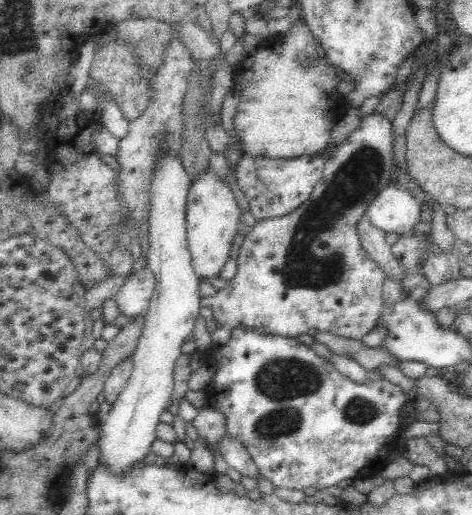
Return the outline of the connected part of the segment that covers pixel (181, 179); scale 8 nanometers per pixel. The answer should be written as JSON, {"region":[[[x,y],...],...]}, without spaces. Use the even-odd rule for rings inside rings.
{"region":[[[160,154],[155,163],[155,172],[150,184],[151,210],[149,213],[149,241],[147,268],[152,271],[155,278],[155,291],[145,315],[144,328],[131,357],[133,357],[133,368],[127,387],[120,393],[115,403],[103,415],[100,422],[99,462],[116,471],[126,471],[138,461],[147,456],[148,448],[155,440],[155,429],[159,423],[160,414],[167,410],[169,400],[174,389],[174,366],[182,351],[180,347],[193,333],[196,321],[199,318],[201,308],[200,283],[198,275],[192,266],[191,254],[186,243],[186,195],[190,187],[191,176],[184,169],[181,158],[172,154]]]}

